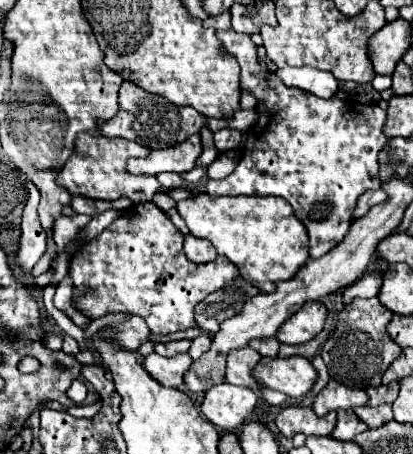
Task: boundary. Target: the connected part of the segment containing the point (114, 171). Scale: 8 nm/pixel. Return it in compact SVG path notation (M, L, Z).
M81 133L77 137L77 151L71 155L67 165L59 171L57 181L67 187L71 195L83 195L89 199L103 199L115 201L119 197L129 197L133 203L147 203L151 197L161 189L155 175L131 175L127 173L127 159L129 157L147 157L151 149L125 139L107 139L107 137L93 137L89 133Z

